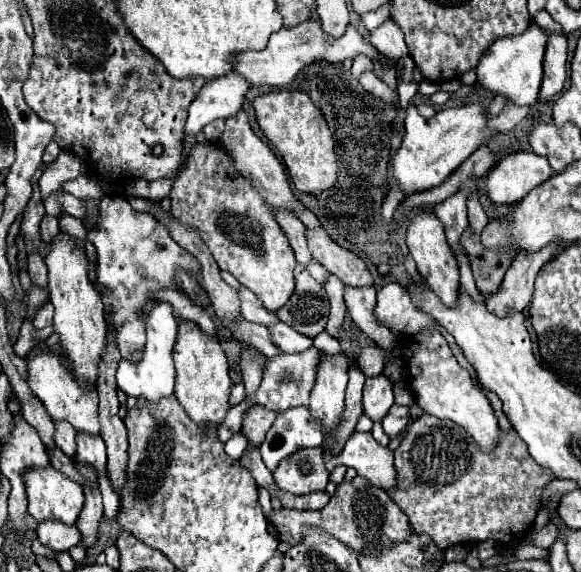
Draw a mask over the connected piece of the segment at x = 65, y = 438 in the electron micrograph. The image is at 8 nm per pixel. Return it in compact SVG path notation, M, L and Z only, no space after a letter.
M64 421L56 425L56 445L70 459L76 455L76 431L72 429L72 425L68 425Z

